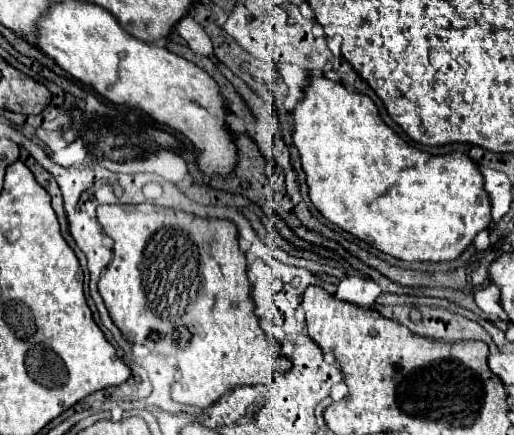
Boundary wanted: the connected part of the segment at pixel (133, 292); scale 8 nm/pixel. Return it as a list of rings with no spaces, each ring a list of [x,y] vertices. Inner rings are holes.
[[[144,202],[132,206],[102,204],[98,206],[98,222],[114,240],[114,258],[98,282],[100,296],[104,298],[112,322],[128,342],[144,344],[158,354],[176,358],[182,380],[172,386],[174,402],[206,408],[234,386],[268,384],[274,372],[288,370],[288,360],[280,354],[278,344],[264,332],[260,320],[254,316],[246,256],[238,248],[238,230],[230,220],[200,218],[190,212]],[[148,246],[154,250],[150,256],[146,256]]]

